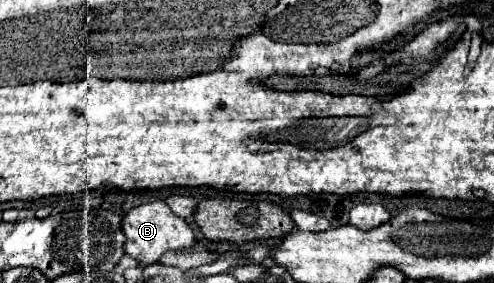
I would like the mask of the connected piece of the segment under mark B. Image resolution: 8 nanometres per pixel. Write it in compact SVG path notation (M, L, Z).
M152 201L152 203L144 203L140 207L130 209L122 219L122 229L126 235L124 249L132 259L138 261L140 267L158 263L160 257L170 251L182 251L194 245L194 233L186 223L186 219L174 215L164 201Z

